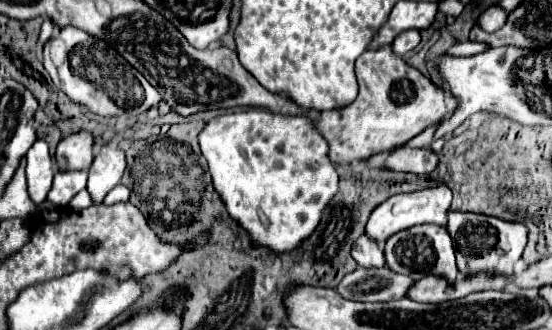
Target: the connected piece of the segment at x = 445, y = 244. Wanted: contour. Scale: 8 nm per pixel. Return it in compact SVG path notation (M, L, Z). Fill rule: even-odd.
M419 224L419 226L397 232L393 238L389 238L385 242L385 258L387 258L387 266L393 272L407 274L415 280L421 280L421 276L429 276L429 274L441 274L449 282L453 282L459 274L457 264L455 264L453 240L451 240L447 228L437 226L437 224Z

